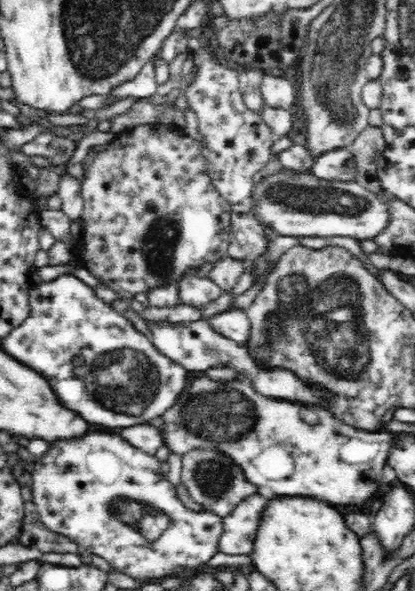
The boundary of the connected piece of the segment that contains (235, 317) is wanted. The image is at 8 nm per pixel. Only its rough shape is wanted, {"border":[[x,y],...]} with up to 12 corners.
{"border":[[243,308],[207,316],[215,332],[241,346],[250,335]]}

